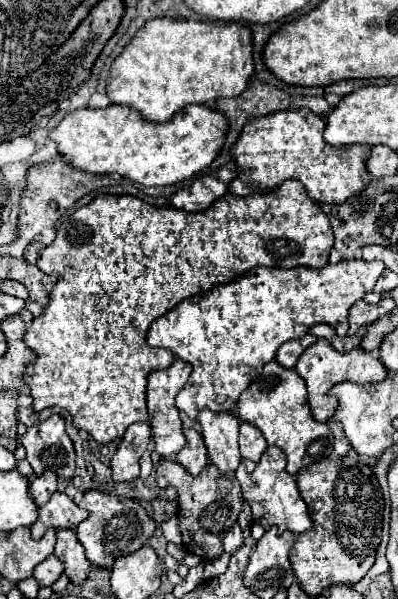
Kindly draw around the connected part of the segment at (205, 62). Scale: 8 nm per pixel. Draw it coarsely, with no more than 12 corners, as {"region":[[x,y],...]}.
{"region":[[150,19],[108,97],[148,121],[238,97],[248,25]]}

